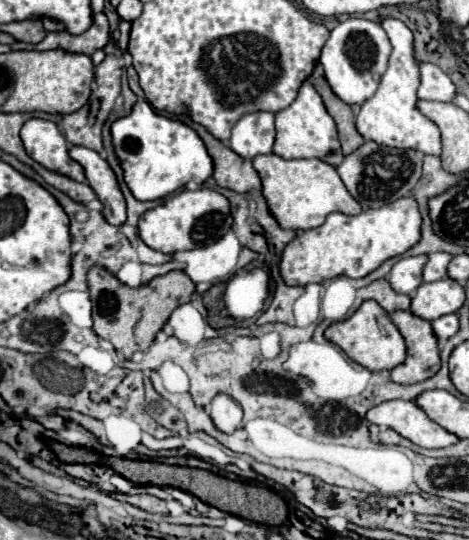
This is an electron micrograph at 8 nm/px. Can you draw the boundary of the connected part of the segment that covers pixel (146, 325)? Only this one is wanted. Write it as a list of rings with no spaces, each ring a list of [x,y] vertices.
[[[94,266],[88,270],[88,290],[90,290],[90,300],[92,300],[92,320],[94,326],[92,330],[108,340],[126,360],[132,358],[132,354],[142,342],[142,338],[154,340],[156,332],[166,324],[170,318],[170,312],[178,308],[184,302],[190,302],[190,296],[194,292],[194,282],[184,274],[184,272],[168,272],[166,276],[158,276],[152,282],[130,288],[122,284],[114,274],[110,274],[102,266]]]

